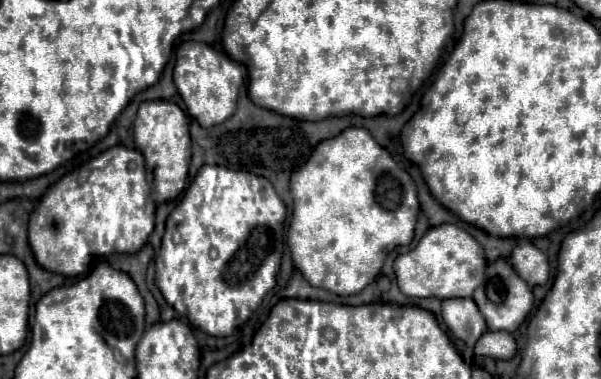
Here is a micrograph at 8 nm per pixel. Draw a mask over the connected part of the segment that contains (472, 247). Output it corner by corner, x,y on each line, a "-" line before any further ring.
441,224
427,230
427,234
413,250
409,250
407,254
399,254
393,268
397,286
405,296
447,300
471,296
475,288
483,282
485,266
485,252
471,234
457,228
455,224

